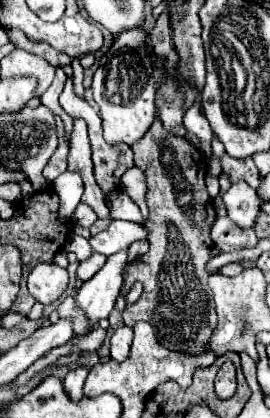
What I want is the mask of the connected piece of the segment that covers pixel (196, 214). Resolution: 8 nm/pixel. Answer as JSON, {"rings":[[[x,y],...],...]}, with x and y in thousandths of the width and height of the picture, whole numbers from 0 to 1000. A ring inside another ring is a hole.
{"rings":[[[578,285],[570,304],[541,313],[541,323],[489,347],[496,361],[496,395],[533,409],[541,419],[541,486],[548,486],[548,524],[533,524],[533,548],[548,553],[548,581],[556,596],[541,610],[511,615],[481,629],[467,653],[467,682],[459,696],[481,696],[489,677],[511,667],[533,677],[533,701],[496,730],[474,730],[452,749],[459,773],[489,782],[504,768],[548,768],[563,782],[578,782],[578,801],[593,806],[593,821],[607,830],[637,830],[652,840],[681,844],[741,844],[763,840],[770,811],[785,801],[785,787],[800,778],[800,744],[785,734],[785,696],[770,696],[770,605],[785,591],[778,572],[778,543],[800,524],[800,505],[785,490],[785,476],[763,462],[756,423],[763,423],[763,385],[756,371],[711,352],[681,328],[622,323],[600,304],[600,289]]]}

